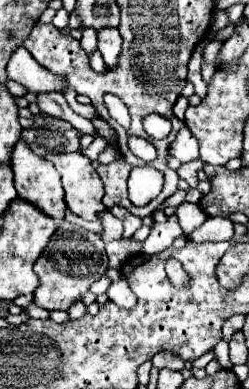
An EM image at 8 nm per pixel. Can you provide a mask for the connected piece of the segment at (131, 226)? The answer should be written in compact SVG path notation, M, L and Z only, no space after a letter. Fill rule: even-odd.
M119 206L111 208L111 212L113 212L117 218L121 218L123 226L125 226L125 230L123 230L123 238L131 238L131 236L141 228L141 224L143 224L143 222L141 222L141 218L133 216L131 212L127 212L127 210L119 208Z

